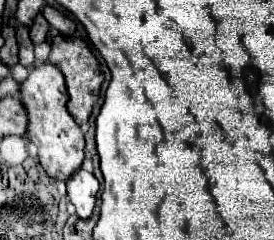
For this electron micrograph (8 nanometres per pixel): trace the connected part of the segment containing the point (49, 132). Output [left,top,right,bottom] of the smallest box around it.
[20,62,84,180]

